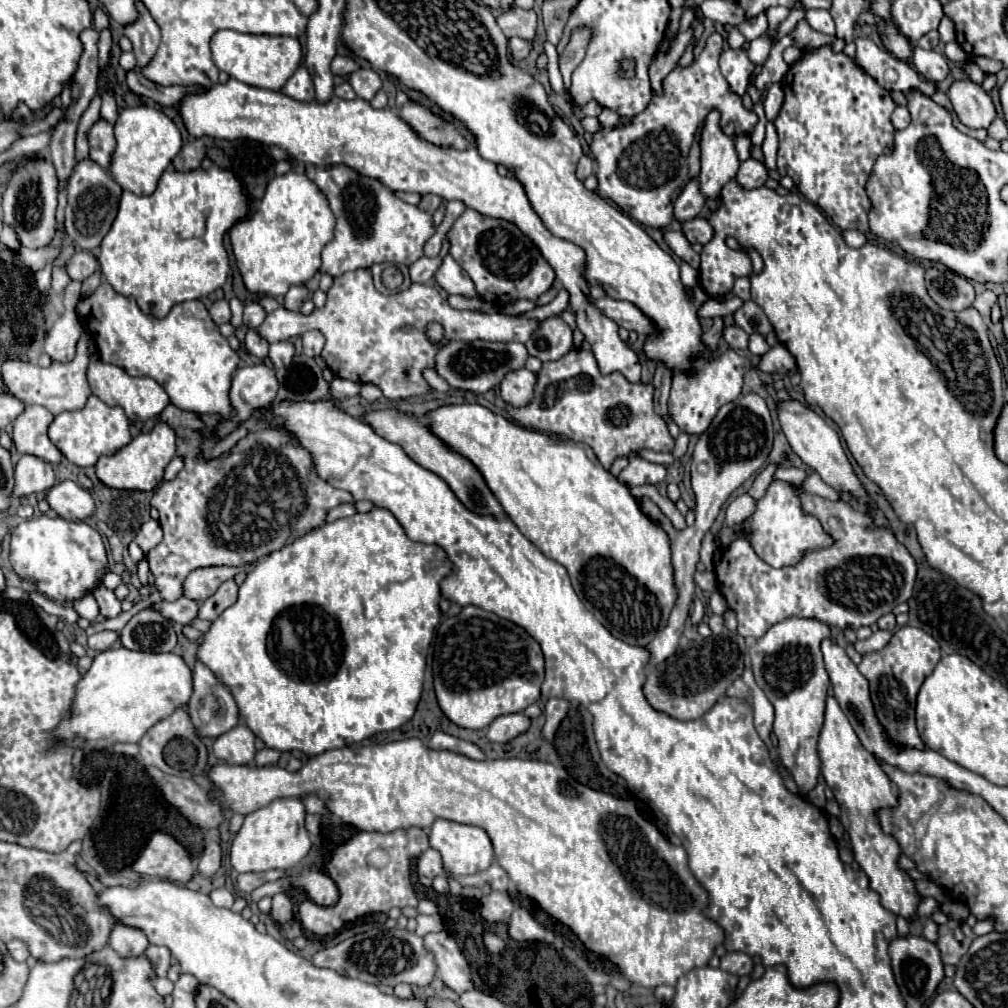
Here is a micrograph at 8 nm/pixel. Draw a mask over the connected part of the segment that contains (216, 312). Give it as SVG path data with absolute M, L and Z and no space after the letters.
M225 299L221 301L215 301L211 307L209 307L209 315L211 319L221 325L221 323L227 323L231 319L231 311L229 311L229 303Z

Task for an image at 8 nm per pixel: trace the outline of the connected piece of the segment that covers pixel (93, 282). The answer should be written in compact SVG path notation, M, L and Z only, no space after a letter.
M97 269L89 279L85 279L83 281L83 289L81 289L81 297L87 297L87 295L91 295L91 291L95 291L97 287L99 287L99 283L101 283L101 279L103 279L103 273L101 273L101 269Z

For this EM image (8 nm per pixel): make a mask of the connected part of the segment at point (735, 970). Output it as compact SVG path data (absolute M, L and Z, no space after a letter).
M735 951L735 953L727 953L721 959L721 969L729 971L737 977L743 977L743 975L749 975L753 971L753 961L751 961L749 955L745 955L741 951Z

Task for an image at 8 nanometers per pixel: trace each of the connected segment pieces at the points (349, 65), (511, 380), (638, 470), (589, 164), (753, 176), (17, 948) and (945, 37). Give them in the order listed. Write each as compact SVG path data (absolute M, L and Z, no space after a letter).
M337 55L337 57L331 61L331 73L333 73L333 75L347 77L347 75L353 73L355 69L359 69L359 65L357 65L351 57L341 57L341 55Z
M527 369L511 371L509 375L505 375L505 379L499 385L501 397L505 403L511 403L515 407L523 407L533 399L535 383L537 383L535 373L531 373Z
M629 459L629 465L619 473L619 483L627 485L627 487L637 487L643 483L655 485L659 481L663 481L667 475L667 469L663 465L655 465L649 463L645 459Z
M583 155L581 159L579 159L579 165L577 165L577 179L579 181L585 181L591 173L593 173L593 159L589 157L589 155Z
M747 159L739 165L739 171L735 175L739 187L745 187L745 189L755 189L755 187L761 187L765 185L767 181L767 169L763 163L755 161L755 159Z
M19 939L9 941L9 943L7 943L7 949L9 949L9 953L13 955L13 959L17 959L17 961L27 961L27 957L29 957L27 945L25 945L23 941L19 941Z
M943 17L941 19L941 25L939 25L937 31L939 31L939 37L941 37L943 43L955 39L955 25L953 25L953 21L949 17Z

